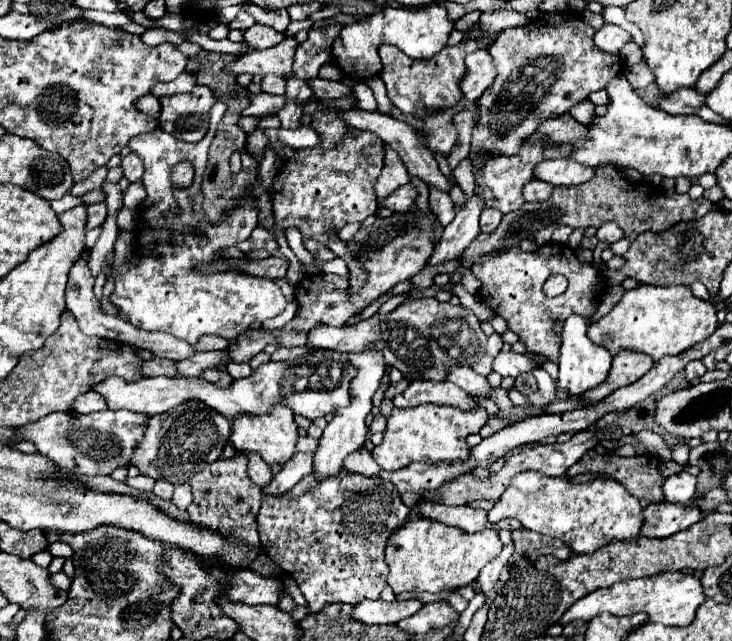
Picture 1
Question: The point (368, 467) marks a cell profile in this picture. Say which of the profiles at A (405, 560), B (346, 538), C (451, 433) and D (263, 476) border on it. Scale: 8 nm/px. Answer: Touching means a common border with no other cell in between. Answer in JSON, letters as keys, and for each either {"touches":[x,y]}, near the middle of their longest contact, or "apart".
{"A":"apart","B":{"touches":[359,474]},"C":{"touches":[376,461]},"D":"apart"}

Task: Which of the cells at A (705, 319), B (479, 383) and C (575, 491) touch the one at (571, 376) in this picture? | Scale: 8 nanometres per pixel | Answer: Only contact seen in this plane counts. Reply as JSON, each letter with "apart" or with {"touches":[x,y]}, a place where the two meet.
{"A":{"touches":[597,343]},"B":"apart","C":"apart"}

